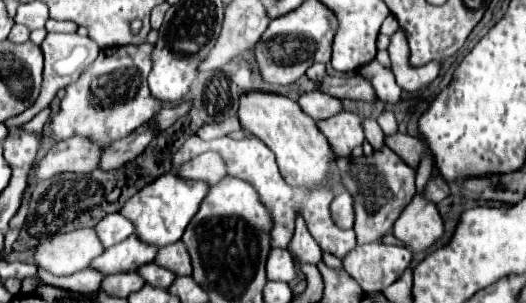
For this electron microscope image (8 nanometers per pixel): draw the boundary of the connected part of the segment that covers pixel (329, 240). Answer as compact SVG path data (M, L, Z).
M247 134L245 140L233 140L233 138L217 138L213 142L201 142L197 136L191 136L181 150L173 156L173 166L181 166L183 162L191 160L193 156L207 152L207 150L215 150L221 152L221 156L227 162L227 174L229 176L237 176L241 180L247 180L249 184L255 186L255 190L261 194L261 200L265 202L265 206L269 206L269 210L273 210L273 248L287 248L291 238L293 238L293 230L295 230L295 218L303 216L311 236L317 240L317 244L321 246L323 252L329 252L337 258L345 258L347 252L351 252L355 248L355 232L353 230L343 230L339 226L335 226L335 222L331 220L331 210L329 204L333 200L335 194L329 194L329 190L317 190L317 194L305 194L305 190L293 190L289 184L285 184L283 176L277 170L277 162L273 152L255 136Z

